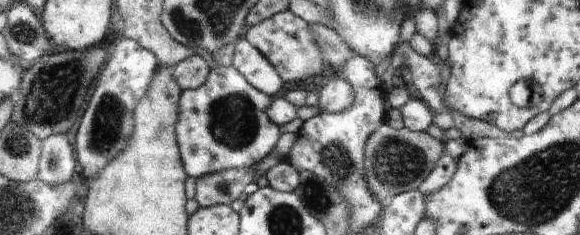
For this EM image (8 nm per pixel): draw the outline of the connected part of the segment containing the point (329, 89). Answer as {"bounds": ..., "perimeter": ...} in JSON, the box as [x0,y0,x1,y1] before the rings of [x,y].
{"bounds":[318,75,354,113],"perimeter":[[[339,75],[326,79],[318,90],[318,108],[324,113],[346,111],[354,103],[353,87]]]}

